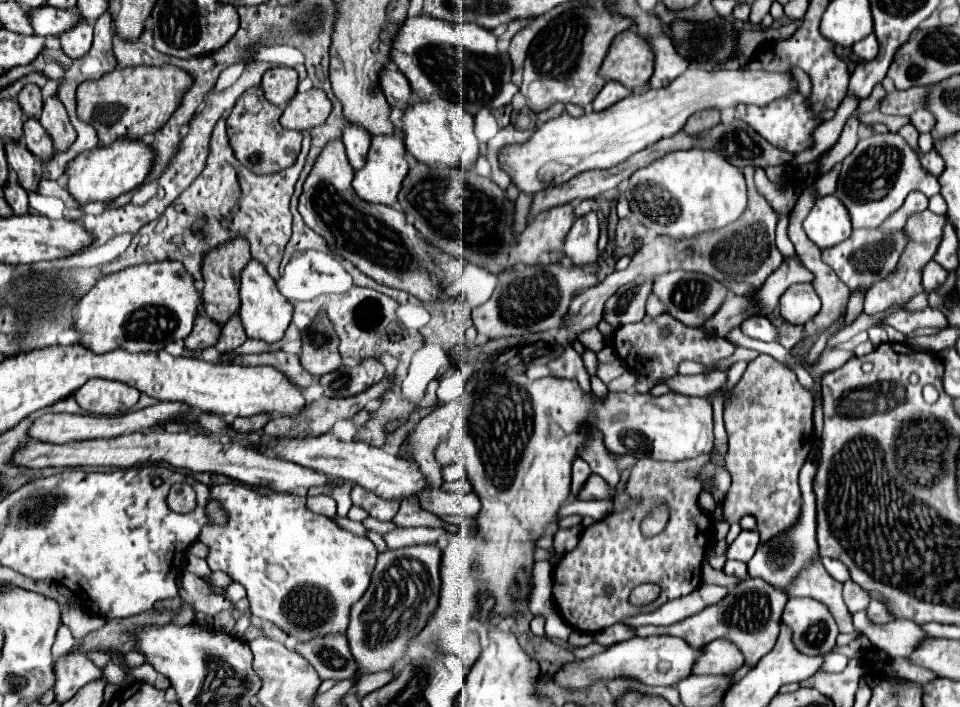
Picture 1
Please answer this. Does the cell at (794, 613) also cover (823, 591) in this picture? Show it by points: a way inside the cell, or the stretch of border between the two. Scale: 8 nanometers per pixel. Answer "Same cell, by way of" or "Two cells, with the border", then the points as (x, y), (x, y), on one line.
Two cells, with the border (789, 596), (814, 598), (825, 604), (836, 620), (840, 633)

